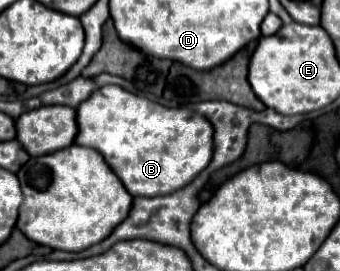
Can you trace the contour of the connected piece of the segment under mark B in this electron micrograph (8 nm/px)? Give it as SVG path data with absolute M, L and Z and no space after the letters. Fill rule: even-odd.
M117 85L97 89L77 107L77 145L97 149L127 191L137 195L165 195L189 185L213 157L213 125L207 117L185 109L165 107L133 95Z

